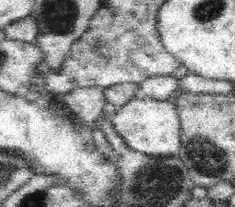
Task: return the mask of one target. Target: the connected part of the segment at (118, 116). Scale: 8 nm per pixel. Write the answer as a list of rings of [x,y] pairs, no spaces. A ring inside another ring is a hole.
[[[135,96],[123,107],[117,107],[110,116],[113,127],[123,138],[129,150],[143,153],[152,158],[171,158],[178,156],[182,147],[181,127],[173,99],[141,99]]]

